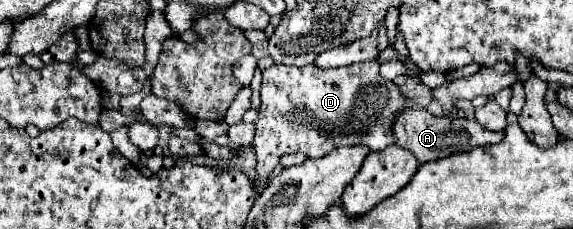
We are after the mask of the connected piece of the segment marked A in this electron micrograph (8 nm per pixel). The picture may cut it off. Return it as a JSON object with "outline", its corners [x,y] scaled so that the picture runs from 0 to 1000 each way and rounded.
{"outline":[[[707,472],[700,480],[689,524],[686,524],[686,594],[693,629],[707,655],[714,655],[735,716],[766,699],[787,672],[815,664],[832,638],[850,638],[850,629],[867,629],[878,611],[878,576],[850,576],[836,559],[836,541],[818,533],[818,524],[791,524],[791,515],[766,515],[756,507],[745,472]]]}

